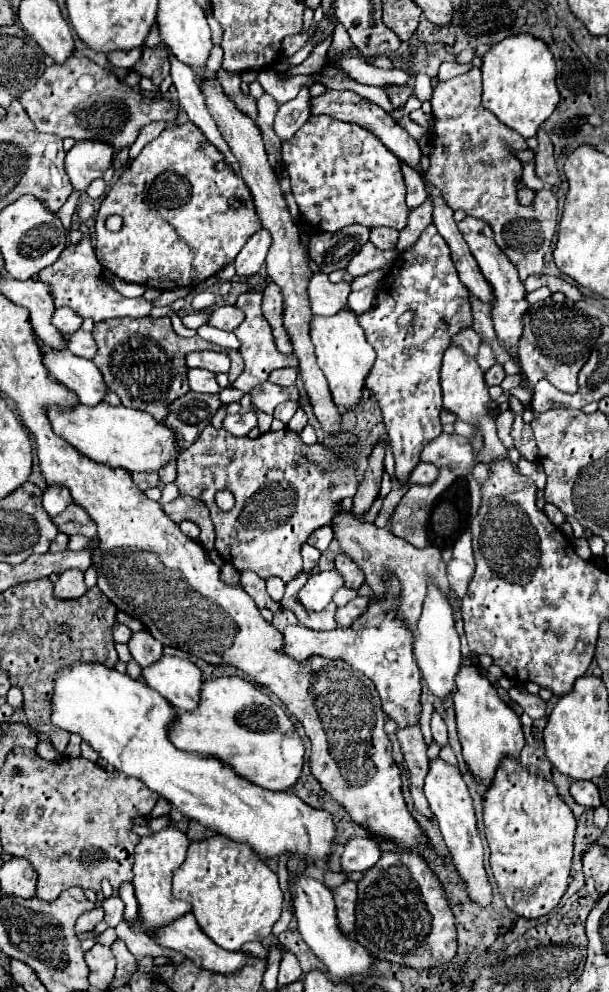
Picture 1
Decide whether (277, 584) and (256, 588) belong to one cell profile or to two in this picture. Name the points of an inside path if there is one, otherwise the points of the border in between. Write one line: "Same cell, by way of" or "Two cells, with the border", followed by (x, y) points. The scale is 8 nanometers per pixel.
Two cells, with the border (265, 580), (268, 595), (270, 595), (270, 597), (274, 601), (281, 602)

